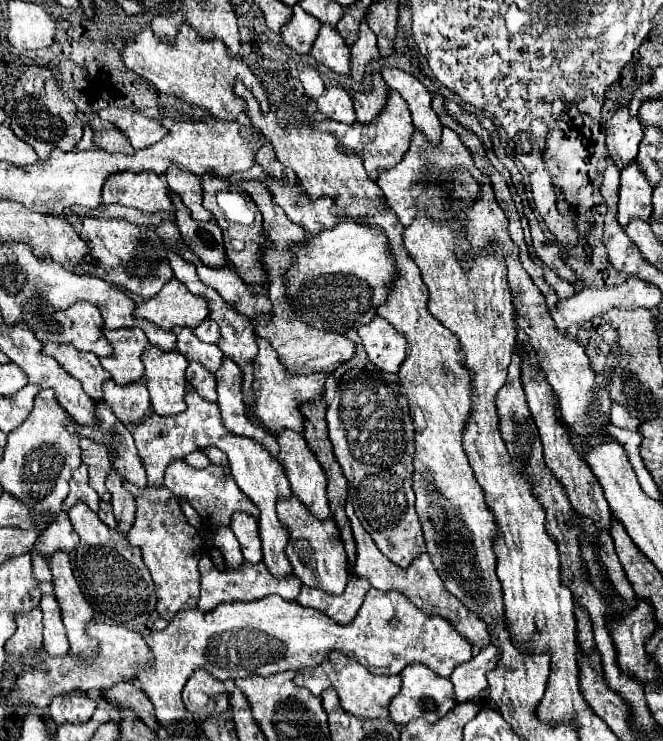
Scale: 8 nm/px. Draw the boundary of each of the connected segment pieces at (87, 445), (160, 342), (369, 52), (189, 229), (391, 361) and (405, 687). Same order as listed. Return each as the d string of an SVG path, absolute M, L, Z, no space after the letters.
M82 439L80 441L80 449L82 449L82 463L88 465L88 473L90 473L90 487L100 495L100 499L108 501L108 491L106 491L106 477L110 473L110 453L106 451L106 445L90 441L90 439Z
M152 323L152 339L150 343L162 351L176 351L176 337L172 331L164 331L164 329L158 329L158 325Z
M362 23L360 33L358 33L358 41L352 45L352 59L350 59L352 79L362 81L366 67L378 59L380 59L380 53L376 47L376 35L370 31L370 27L366 23Z
M170 193L170 199L174 203L176 213L176 225L182 237L182 243L190 247L194 255L198 255L206 265L210 267L222 267L226 263L224 247L222 247L222 231L214 223L198 223L190 217L190 211L182 205L180 197L174 197Z
M374 317L370 323L358 327L358 335L368 353L368 361L382 371L398 373L406 359L406 339L382 317Z
M412 663L400 675L402 675L402 689L390 703L390 715L392 715L394 723L406 725L408 721L418 719L418 717L434 723L434 721L442 719L456 705L452 681L446 677L438 677L438 673L434 673L426 665Z

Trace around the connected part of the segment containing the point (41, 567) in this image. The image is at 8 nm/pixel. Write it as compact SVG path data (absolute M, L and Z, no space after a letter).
M34 553L32 555L34 559L32 559L32 567L34 567L34 577L36 577L36 581L52 581L52 573L50 573L50 567L48 567L48 563L46 563L46 559L42 557L42 555L38 555L38 553Z

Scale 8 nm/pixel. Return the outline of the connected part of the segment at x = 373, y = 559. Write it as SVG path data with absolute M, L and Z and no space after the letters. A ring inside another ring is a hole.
M350 503L346 505L346 515L348 515L348 519L350 519L350 525L352 525L352 531L354 531L354 539L356 539L356 549L358 549L358 559L356 559L356 567L354 567L356 575L366 577L366 579L370 581L370 585L372 585L374 589L378 589L378 591L398 591L398 593L402 593L402 595L408 597L420 611L424 611L424 613L428 613L428 615L442 615L444 619L448 619L448 621L454 625L454 629L456 629L458 633L462 633L462 637L466 637L468 643L478 645L478 647L488 647L488 645L490 645L490 635L488 635L486 625L484 625L474 613L470 613L468 609L464 609L464 605L462 605L452 593L446 591L446 587L444 587L442 579L438 577L438 573L436 573L436 569L434 569L428 553L420 555L418 561L416 561L410 569L400 569L398 565L394 565L392 561L388 561L388 559L380 553L380 549L378 549L376 543L372 541L370 533L366 533L366 529L360 525L358 517L354 515L354 509L352 509Z

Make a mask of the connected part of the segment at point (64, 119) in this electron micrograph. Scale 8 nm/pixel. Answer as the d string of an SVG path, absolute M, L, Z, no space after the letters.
M28 67L22 73L14 87L12 99L8 99L8 103L4 105L4 111L12 121L10 127L16 133L16 137L26 141L38 153L40 159L48 159L54 147L62 151L72 151L82 139L84 125L76 115L76 105L66 95L62 95L52 73L44 67Z

